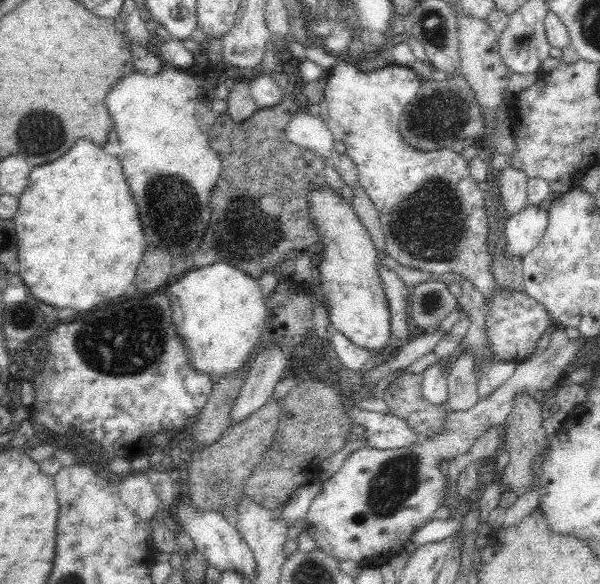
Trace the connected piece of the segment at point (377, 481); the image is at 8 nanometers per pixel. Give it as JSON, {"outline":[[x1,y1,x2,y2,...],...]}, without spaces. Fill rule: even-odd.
{"outline":[[555,325,548,330,549,347,547,350,537,354,532,360,518,362,513,376,510,376,489,398,479,398,473,408,464,411,453,411,445,416,443,432,435,436,424,438,409,448,395,450,381,450,373,447,360,448,351,452,345,459,342,467,329,477,321,488,321,492,311,501,305,531,315,540,319,549,325,554,332,556,335,560,352,560,361,565,381,567,395,556,399,550,405,548,405,542,413,536,420,526,431,521,433,514,439,508,439,502,444,494,444,479,440,477,439,462,443,458,451,460,459,454,465,454,470,446,490,426,503,426,513,406,515,398,521,394,535,397,535,394,556,387,563,382,567,372,564,370,567,364,579,357,579,350,584,344,583,339,575,342,566,338,564,327]]}

